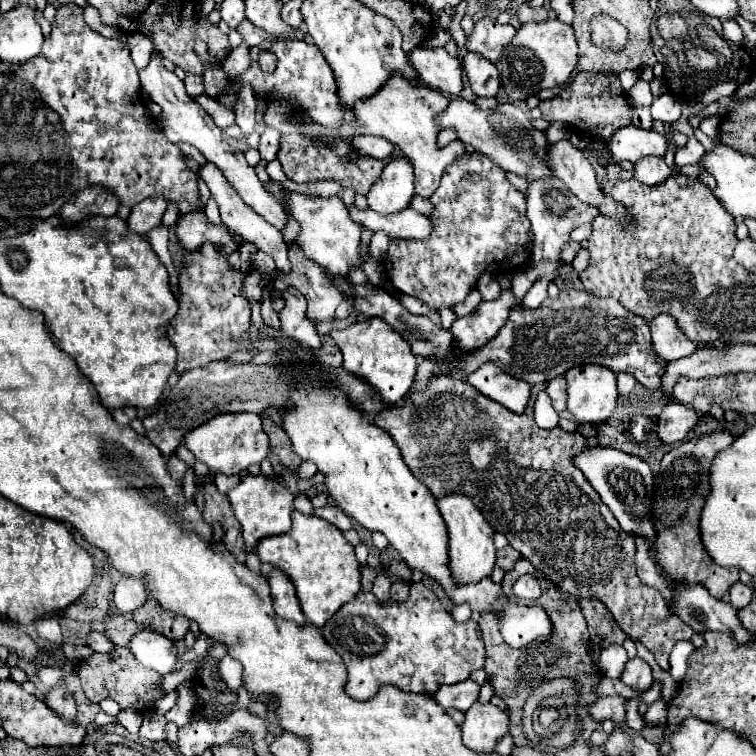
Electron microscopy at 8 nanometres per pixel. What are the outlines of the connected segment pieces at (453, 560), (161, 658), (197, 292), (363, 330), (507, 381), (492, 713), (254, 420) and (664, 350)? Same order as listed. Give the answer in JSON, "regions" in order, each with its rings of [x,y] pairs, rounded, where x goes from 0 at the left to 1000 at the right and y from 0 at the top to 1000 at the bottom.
{"regions":[[[[590,655],[587,660],[579,660],[577,668],[593,700],[593,753],[601,771],[632,771],[640,763],[648,763],[656,742],[656,726],[651,718],[653,702],[648,692],[638,684],[635,673],[614,655]]],[[[190,832],[190,835],[180,837],[177,845],[172,845],[169,856],[172,856],[175,866],[190,882],[198,882],[198,885],[209,888],[212,893],[225,890],[230,885],[233,874],[235,874],[230,848],[206,837],[206,835],[198,835],[198,832]]],[[[267,324],[243,337],[235,358],[235,414],[222,433],[222,448],[235,464],[235,496],[288,475],[302,475],[312,464],[328,464],[333,401],[320,390],[323,369],[325,361],[310,356],[302,348],[302,335],[286,324]]],[[[503,419],[471,425],[452,438],[437,438],[437,446],[444,451],[455,470],[455,488],[492,507],[511,533],[529,530],[545,512],[550,493],[550,472],[545,470],[540,451],[529,440],[519,438]]],[[[643,478],[616,499],[616,504],[643,522],[646,528],[672,538],[680,546],[690,546],[698,528],[701,528],[701,507],[693,507],[690,501],[683,501],[672,493],[667,493],[656,480]]],[[[627,930],[616,940],[616,954],[608,964],[614,985],[624,993],[646,996],[653,993],[659,980],[672,970],[672,946],[648,930]]],[[[296,546],[275,560],[254,567],[243,578],[243,589],[257,599],[262,610],[275,615],[278,626],[296,626],[296,628],[317,628],[333,612],[344,612],[357,599],[354,575],[347,567],[347,554],[339,546]]],[[[870,417],[857,427],[862,440],[862,456],[870,475],[889,478],[899,475],[905,470],[913,470],[923,462],[921,454],[915,454],[897,433],[894,425],[886,417]]]]}

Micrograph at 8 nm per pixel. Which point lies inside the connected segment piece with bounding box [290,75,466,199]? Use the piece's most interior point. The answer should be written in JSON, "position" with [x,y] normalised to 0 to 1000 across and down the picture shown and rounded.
{"position":[536,151]}

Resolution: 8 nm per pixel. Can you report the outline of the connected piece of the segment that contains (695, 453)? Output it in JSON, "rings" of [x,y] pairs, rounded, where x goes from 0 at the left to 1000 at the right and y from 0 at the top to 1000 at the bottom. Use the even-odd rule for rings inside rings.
{"rings":[[[960,565],[918,578],[894,589],[873,610],[873,623],[865,631],[865,665],[862,692],[868,697],[868,734],[870,753],[889,766],[907,766],[910,771],[929,771],[944,790],[955,790],[974,769],[974,750],[952,750],[937,737],[937,729],[926,713],[926,679],[939,652],[939,615],[950,597],[960,594],[971,583],[971,573]]]}

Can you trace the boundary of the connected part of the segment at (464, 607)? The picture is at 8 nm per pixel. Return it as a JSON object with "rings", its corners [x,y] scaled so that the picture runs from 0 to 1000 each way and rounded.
{"rings":[[[593,792],[593,800],[595,800],[595,813],[598,813],[598,819],[603,819],[603,821],[616,821],[619,816],[622,816],[622,803],[619,803],[619,798],[608,798],[608,800],[603,800],[601,795],[595,795]]]}

